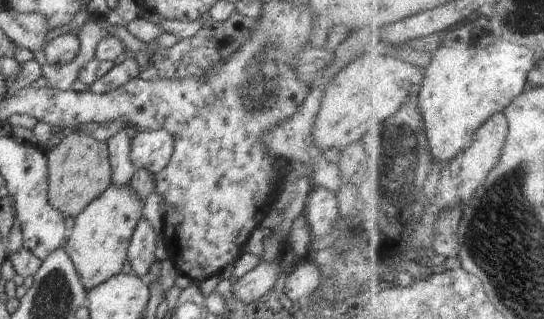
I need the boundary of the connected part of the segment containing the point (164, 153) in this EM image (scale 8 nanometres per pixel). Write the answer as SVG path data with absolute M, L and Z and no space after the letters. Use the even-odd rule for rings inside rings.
M166 129L133 132L131 161L135 168L144 168L150 174L156 175L170 164L173 152L174 137Z

